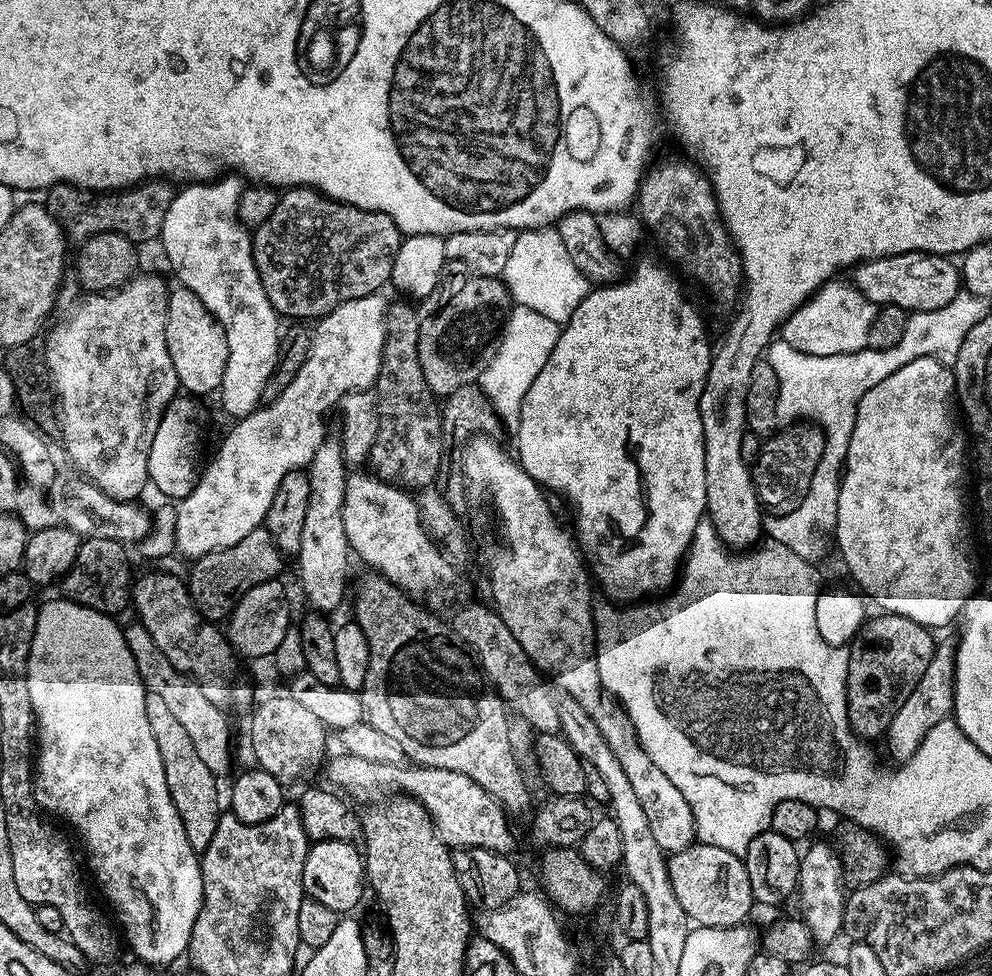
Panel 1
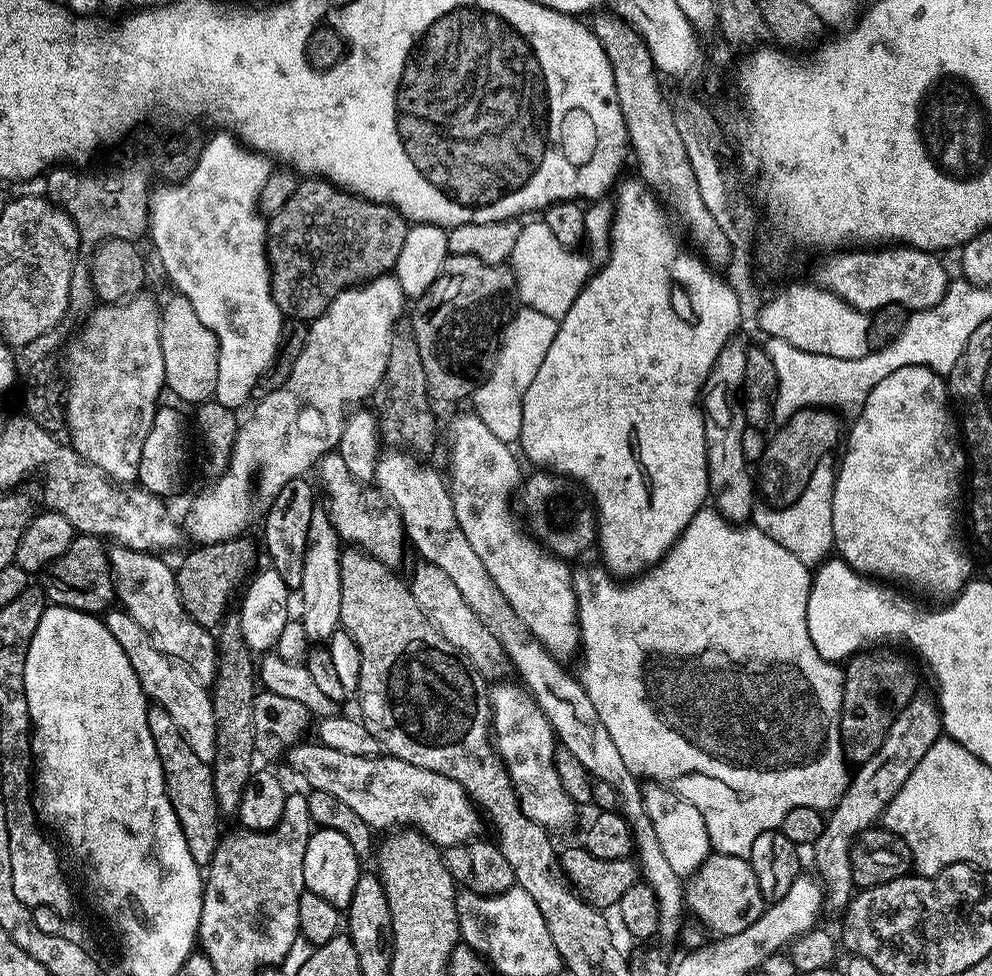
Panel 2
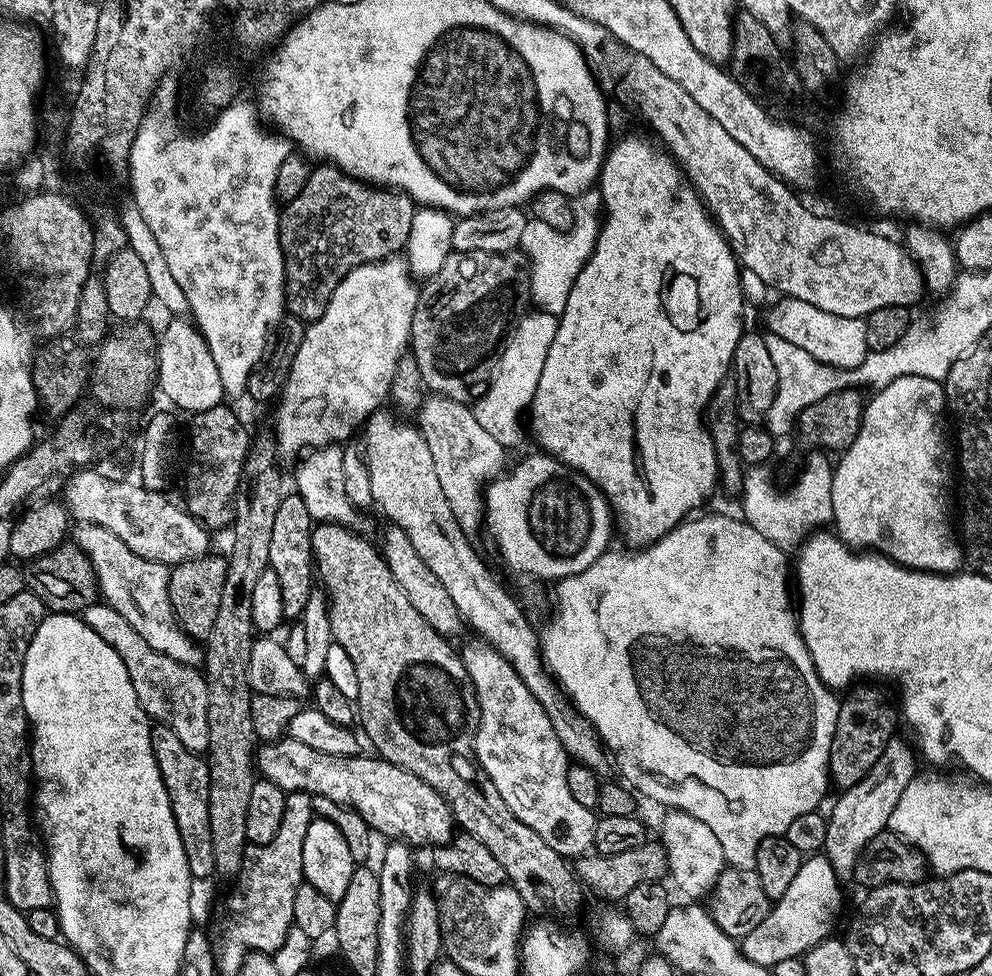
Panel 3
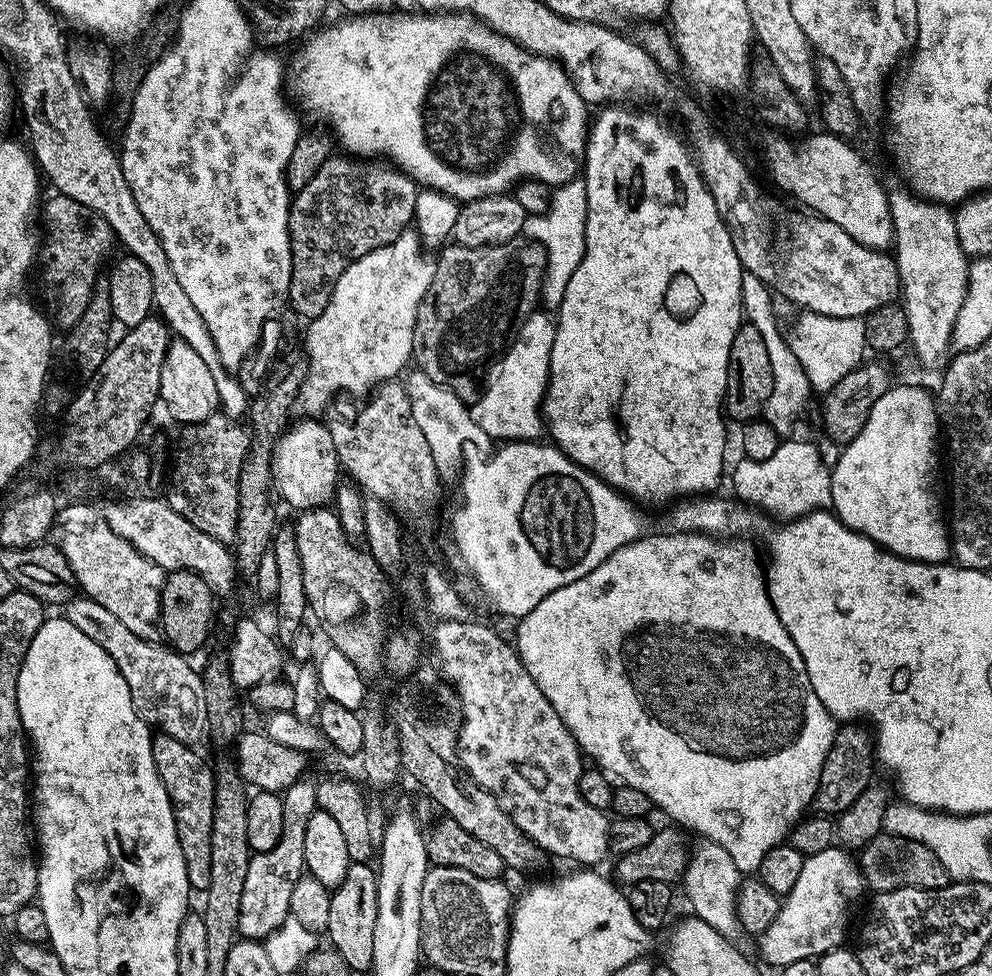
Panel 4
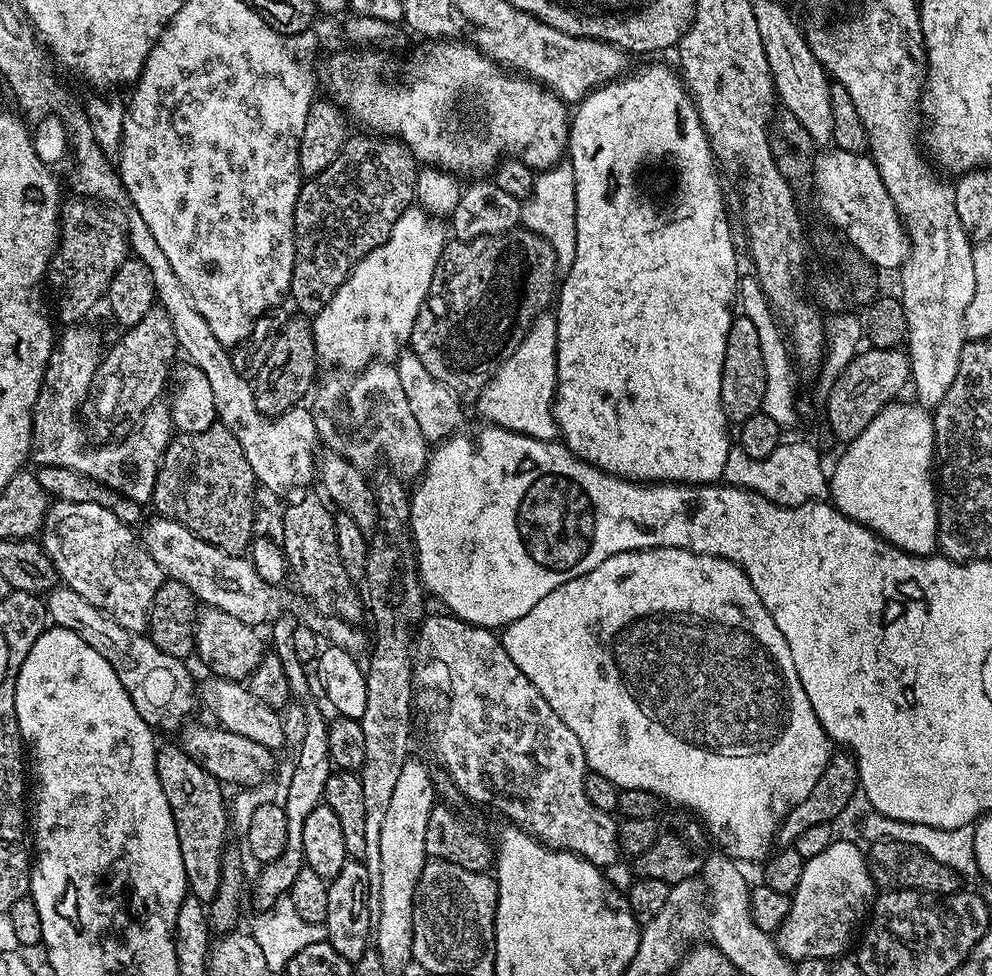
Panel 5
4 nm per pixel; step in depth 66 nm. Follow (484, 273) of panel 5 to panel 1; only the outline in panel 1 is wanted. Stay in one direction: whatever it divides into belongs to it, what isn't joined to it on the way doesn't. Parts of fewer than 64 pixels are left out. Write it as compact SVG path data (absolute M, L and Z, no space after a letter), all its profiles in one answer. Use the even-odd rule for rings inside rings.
M456 270L453 276L445 275L440 283L434 289L433 293L428 297L421 299L418 304L418 311L420 313L420 325L418 326L418 362L422 366L422 374L426 374L426 386L430 386L433 396L437 398L447 398L454 390L458 390L467 384L476 384L480 376L486 370L486 366L490 366L490 362L494 358L496 348L500 344L500 337L504 334L504 323L508 321L508 313L514 307L514 301L510 293L508 293L508 286L503 279L494 276L480 276L477 272L471 270Z

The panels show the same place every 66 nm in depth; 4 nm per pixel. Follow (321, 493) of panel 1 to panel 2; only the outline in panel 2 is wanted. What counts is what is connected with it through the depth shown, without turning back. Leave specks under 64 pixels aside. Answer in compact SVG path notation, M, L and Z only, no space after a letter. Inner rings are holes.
M317 510L310 518L308 545L306 546L306 570L302 570L302 586L298 590L298 596L300 596L298 618L306 630L309 641L327 642L340 628L340 615L342 614L341 551L342 541L327 511Z

